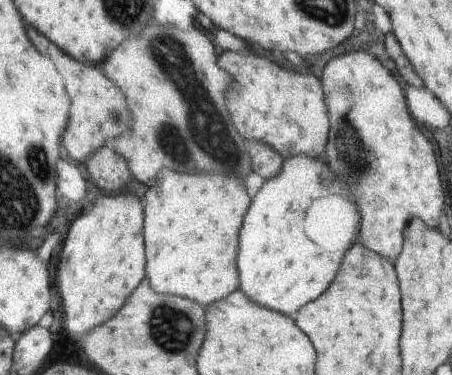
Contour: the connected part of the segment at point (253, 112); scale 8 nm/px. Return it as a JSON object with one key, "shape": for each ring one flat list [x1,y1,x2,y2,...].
{"shape":[[222,52,217,59,218,66,231,74,231,81,225,96,226,106,242,138,248,142,257,140,270,145,284,160,299,154,316,158,324,157,323,150,328,138,329,120,320,80,316,80,310,74,292,72,271,59,256,56,256,54]]}

